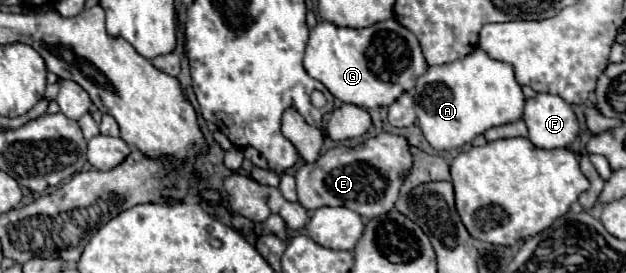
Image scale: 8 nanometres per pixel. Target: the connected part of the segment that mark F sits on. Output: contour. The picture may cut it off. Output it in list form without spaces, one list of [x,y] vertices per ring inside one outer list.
[[[537,94],[525,102],[523,120],[529,128],[529,140],[537,148],[569,148],[579,134],[573,108],[555,94]]]

